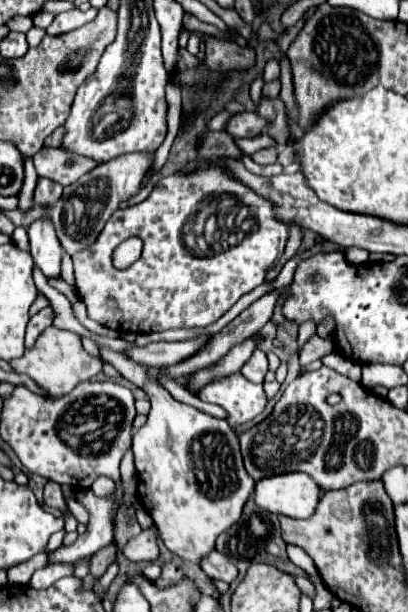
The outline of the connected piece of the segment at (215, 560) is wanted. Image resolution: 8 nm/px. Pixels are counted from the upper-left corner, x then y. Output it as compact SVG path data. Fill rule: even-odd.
M212 550L202 562L200 562L202 570L212 578L212 580L224 580L224 582L232 582L238 576L238 568L220 552Z

